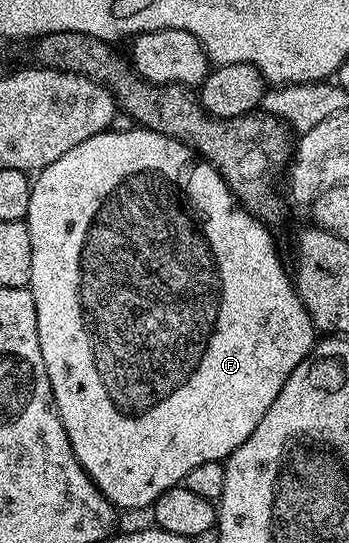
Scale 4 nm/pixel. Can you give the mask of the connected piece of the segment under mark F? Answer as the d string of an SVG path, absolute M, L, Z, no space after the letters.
M144 128L117 129L104 130L102 134L96 134L87 140L83 140L83 144L75 144L75 148L71 148L71 152L67 152L64 156L59 156L59 160L55 160L55 164L47 164L47 168L40 170L36 177L32 179L31 204L27 204L27 216L24 222L29 225L29 231L31 232L31 280L27 288L33 294L35 300L37 327L39 328L39 348L43 352L43 364L47 368L47 380L51 380L53 402L57 405L57 415L63 420L67 440L71 440L71 448L75 452L79 464L88 472L91 480L99 488L99 492L103 492L107 501L118 511L124 512L124 510L141 510L144 506L145 509L152 507L154 500L163 496L163 492L167 492L172 486L182 485L187 472L191 472L191 468L196 468L198 464L220 462L228 458L231 452L235 452L235 448L239 448L239 444L243 444L243 440L247 440L247 436L251 436L251 432L255 432L259 420L263 420L267 408L271 408L271 404L275 404L283 384L287 384L287 376L291 376L291 372L295 372L297 365L303 359L309 357L314 345L311 341L309 342L309 330L311 331L309 313L305 311L299 300L290 271L287 266L281 263L281 258L277 255L277 246L273 243L268 228L259 219L252 218L251 215L244 214L241 211L242 203L235 200L233 191L229 189L225 179L222 178L217 169L206 162L204 158L198 156L192 146L180 142L178 138L172 138L166 134Z

